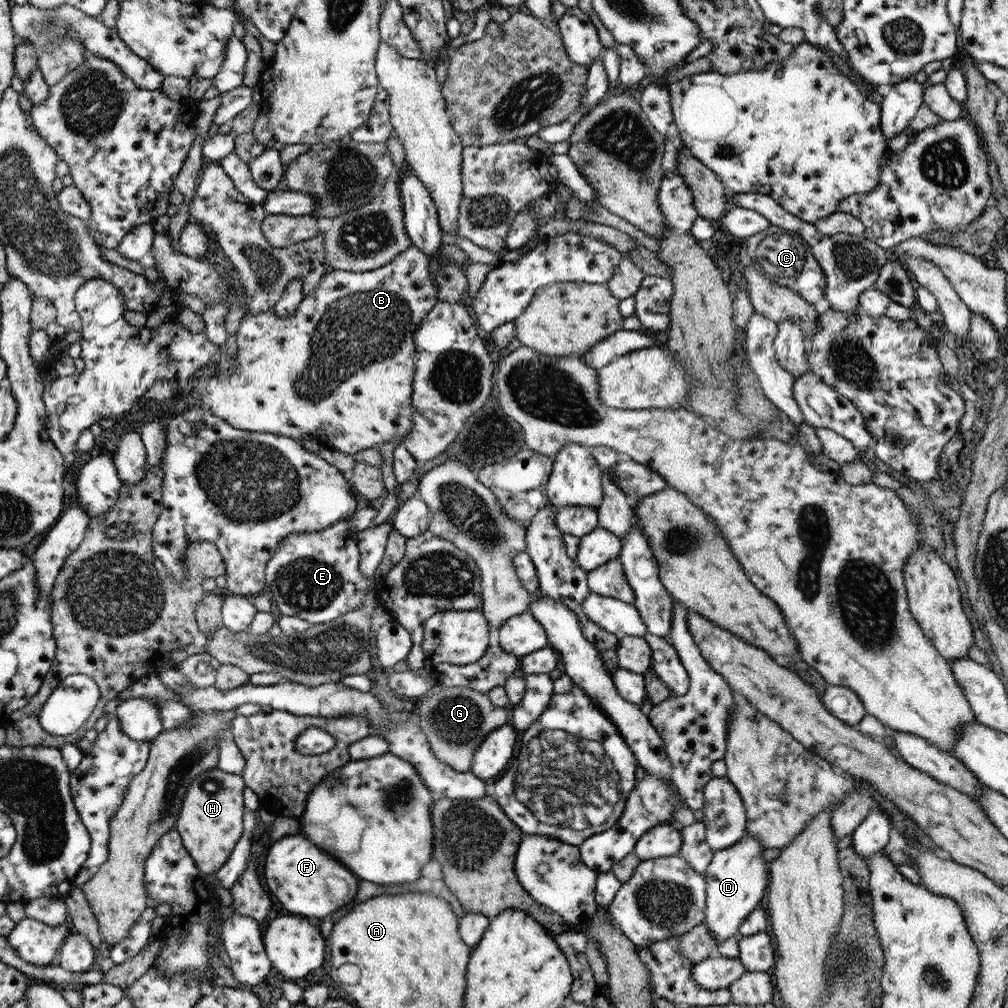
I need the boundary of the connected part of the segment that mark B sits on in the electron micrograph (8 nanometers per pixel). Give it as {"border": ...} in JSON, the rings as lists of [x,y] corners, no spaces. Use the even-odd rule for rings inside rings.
{"border":[[[411,249],[400,253],[388,264],[379,269],[368,272],[350,272],[348,270],[328,271],[318,287],[308,297],[303,297],[298,309],[292,315],[280,317],[275,309],[260,311],[260,313],[246,312],[241,318],[236,332],[236,367],[230,373],[222,373],[220,377],[214,375],[210,378],[200,378],[193,382],[192,392],[182,394],[182,400],[190,408],[200,406],[210,410],[214,416],[220,416],[230,424],[232,428],[248,430],[249,432],[274,433],[276,435],[291,437],[293,440],[316,440],[323,442],[328,447],[335,448],[347,455],[355,455],[361,450],[377,448],[393,441],[402,441],[409,430],[414,427],[414,413],[412,413],[412,392],[415,372],[416,347],[413,341],[414,333],[420,325],[420,321],[430,312],[437,303],[437,288],[433,284],[433,268],[430,267],[430,259],[421,251]]]}

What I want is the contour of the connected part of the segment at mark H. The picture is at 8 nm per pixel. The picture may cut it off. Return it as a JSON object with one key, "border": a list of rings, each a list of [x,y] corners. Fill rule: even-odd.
{"border":[[[216,768],[201,772],[186,790],[175,828],[180,833],[188,854],[194,858],[196,868],[204,874],[217,873],[226,864],[242,834],[242,790],[244,782],[240,775]]]}

